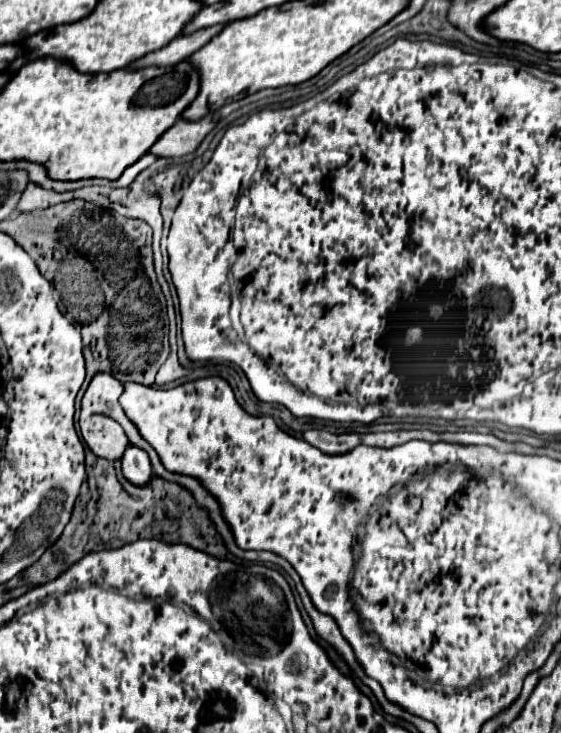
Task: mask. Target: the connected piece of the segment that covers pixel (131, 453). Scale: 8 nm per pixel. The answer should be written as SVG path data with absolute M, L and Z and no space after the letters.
M129 445L125 449L121 463L123 463L123 477L135 487L145 487L151 481L153 471L151 471L151 463L145 451Z

